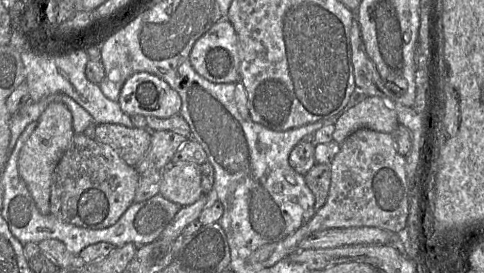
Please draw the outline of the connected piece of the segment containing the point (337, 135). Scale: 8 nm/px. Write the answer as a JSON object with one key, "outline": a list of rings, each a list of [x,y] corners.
{"outline":[[[367,96],[364,100],[343,111],[335,122],[333,140],[342,144],[358,129],[366,128],[391,134],[399,125],[396,111],[377,96]]]}

